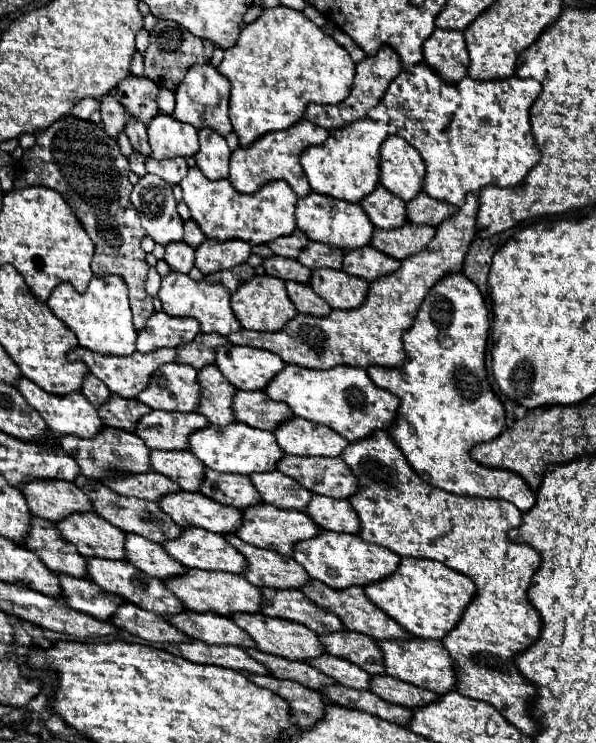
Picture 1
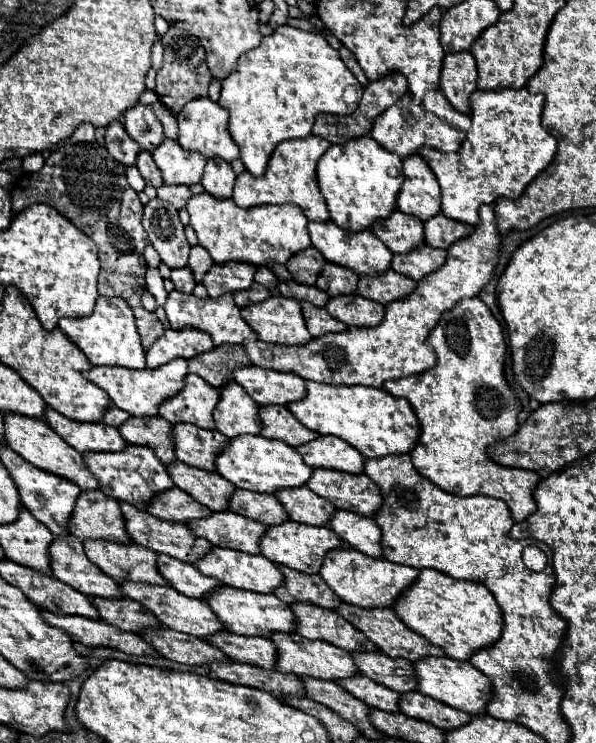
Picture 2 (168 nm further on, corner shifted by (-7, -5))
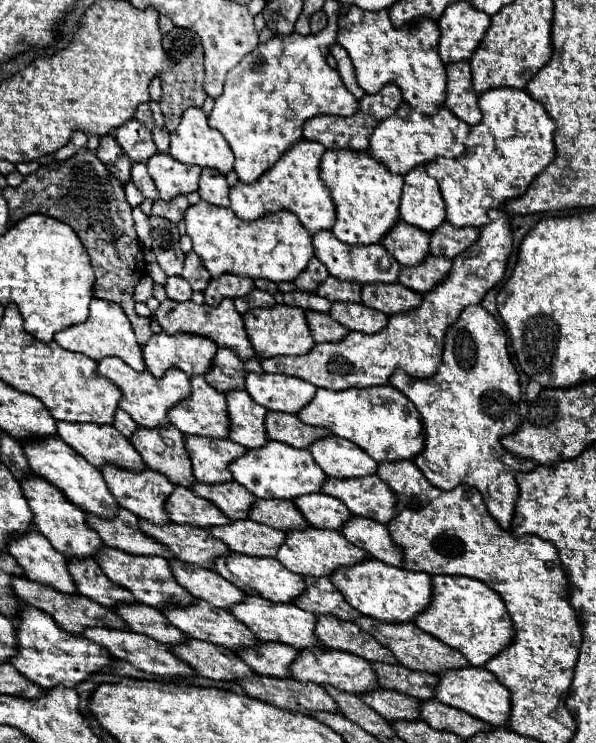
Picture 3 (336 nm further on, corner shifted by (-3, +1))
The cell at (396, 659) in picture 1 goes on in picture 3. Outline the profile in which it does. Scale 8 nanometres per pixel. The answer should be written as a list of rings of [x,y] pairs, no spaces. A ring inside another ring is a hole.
[[[465,667],[465,669],[447,669],[439,673],[439,683],[435,687],[435,699],[447,703],[455,709],[461,709],[489,725],[507,727],[507,717],[511,709],[509,691],[495,679],[495,675],[483,667]]]

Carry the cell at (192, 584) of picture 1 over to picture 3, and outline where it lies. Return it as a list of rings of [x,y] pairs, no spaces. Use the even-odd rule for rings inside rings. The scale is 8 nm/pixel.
[[[245,595],[245,599],[241,603],[233,605],[233,615],[245,627],[249,627],[259,641],[287,643],[287,645],[293,645],[295,649],[311,649],[311,647],[321,645],[315,637],[317,615],[307,613],[293,603],[271,603],[269,599],[263,599],[263,597],[257,597],[257,595]]]

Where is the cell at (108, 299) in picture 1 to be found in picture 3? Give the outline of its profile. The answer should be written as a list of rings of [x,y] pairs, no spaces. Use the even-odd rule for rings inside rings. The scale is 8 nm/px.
[[[91,299],[91,315],[85,323],[77,323],[71,327],[61,329],[55,335],[55,341],[67,349],[67,351],[79,351],[87,357],[91,357],[93,361],[101,361],[103,357],[119,357],[123,359],[129,367],[133,367],[135,371],[143,371],[145,363],[143,363],[143,355],[141,355],[141,345],[135,339],[131,321],[127,319],[127,315],[123,313],[123,307],[113,303],[113,301],[105,301],[105,299]]]

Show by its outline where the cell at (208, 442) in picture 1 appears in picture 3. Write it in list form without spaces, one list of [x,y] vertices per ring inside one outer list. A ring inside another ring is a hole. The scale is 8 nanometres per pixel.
[[[267,441],[259,449],[247,449],[245,455],[229,463],[229,471],[237,483],[241,483],[255,497],[263,499],[295,499],[307,493],[319,493],[327,475],[315,463],[307,449],[297,449],[279,441]]]

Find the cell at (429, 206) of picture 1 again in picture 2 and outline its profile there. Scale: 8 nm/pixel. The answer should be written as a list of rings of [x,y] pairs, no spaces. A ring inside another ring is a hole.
[[[435,215],[425,223],[425,243],[431,247],[447,249],[451,243],[467,237],[471,231],[475,231],[473,225],[447,219],[445,215]]]

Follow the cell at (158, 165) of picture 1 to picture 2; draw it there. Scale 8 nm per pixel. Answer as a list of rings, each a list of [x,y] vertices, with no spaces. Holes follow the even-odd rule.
[[[161,185],[157,189],[157,197],[171,203],[175,209],[183,209],[191,197],[191,191],[185,185]]]

